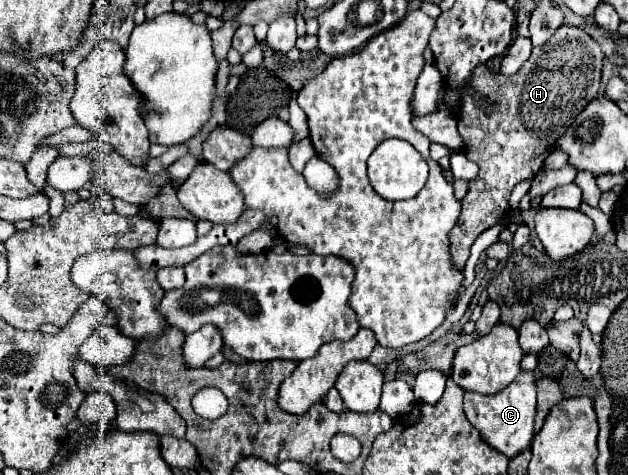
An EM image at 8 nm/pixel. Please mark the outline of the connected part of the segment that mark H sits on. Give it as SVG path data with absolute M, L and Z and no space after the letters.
M562 26L562 30L558 30L558 34L550 38L550 42L536 46L532 50L532 56L528 58L528 62L514 76L492 74L486 66L478 66L478 70L474 70L474 76L468 88L480 92L486 98L496 98L496 108L494 112L484 114L482 110L478 110L478 106L474 106L472 96L466 94L464 104L460 108L460 116L458 116L458 132L464 138L464 152L468 154L468 159L478 164L480 174L476 180L468 184L468 192L460 200L462 212L458 216L456 226L450 232L450 254L452 254L452 262L456 270L464 268L474 240L484 230L494 226L498 216L510 208L508 198L510 198L512 188L518 182L534 178L538 174L544 160L550 156L550 150L554 150L556 140L568 130L568 126L576 120L576 116L596 98L598 86L600 86L602 60L604 60L604 52L600 44L588 32L584 32L578 26Z

